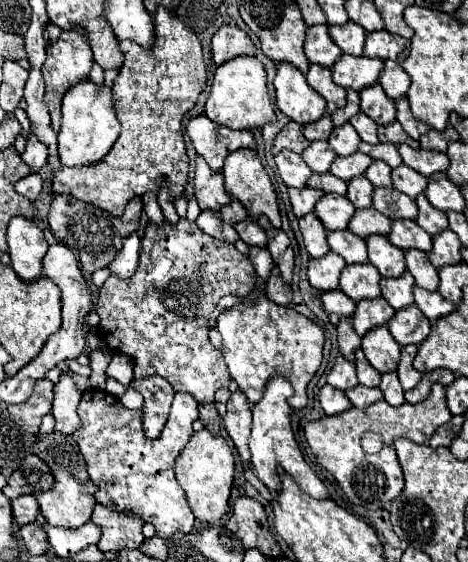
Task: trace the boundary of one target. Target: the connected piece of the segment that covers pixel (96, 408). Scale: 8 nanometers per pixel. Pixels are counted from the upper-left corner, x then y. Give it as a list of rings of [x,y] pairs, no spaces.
[[[86,391],[78,405],[78,415],[82,427],[72,437],[88,465],[92,483],[98,485],[94,495],[96,503],[118,513],[132,513],[144,523],[152,523],[156,535],[162,539],[170,539],[176,531],[190,533],[194,515],[176,481],[174,463],[192,437],[192,423],[198,419],[198,401],[188,393],[176,393],[168,423],[164,425],[162,435],[152,441],[144,437],[142,411],[126,409],[106,391]]]

